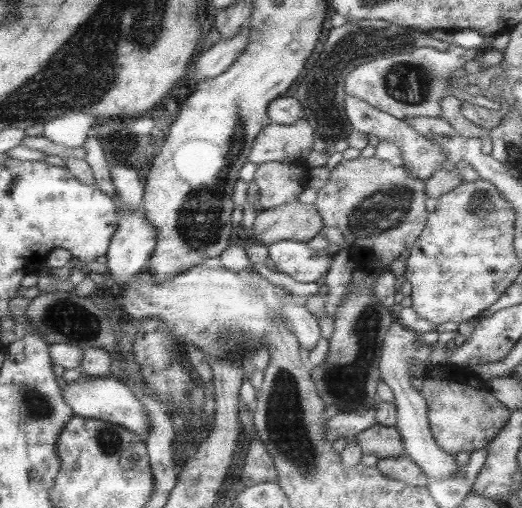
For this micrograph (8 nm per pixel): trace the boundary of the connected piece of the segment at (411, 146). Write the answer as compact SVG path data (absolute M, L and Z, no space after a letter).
M350 94L344 95L343 109L348 123L354 131L358 131L358 133L368 133L368 135L377 137L378 141L387 141L396 145L400 150L400 153L395 162L404 166L414 178L426 181L426 178L430 177L436 170L440 169L442 164L444 164L444 166L450 164L450 161L446 159L446 155L444 155L436 145L432 145L428 139L424 139L422 135L415 133L414 129L412 129L404 119L396 119L395 117L366 104L366 102L350 96Z

